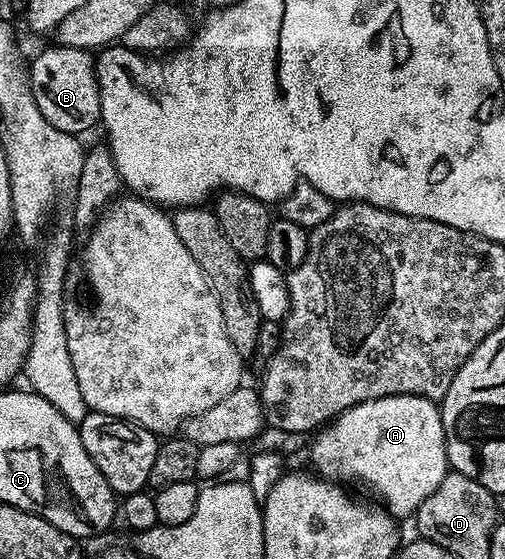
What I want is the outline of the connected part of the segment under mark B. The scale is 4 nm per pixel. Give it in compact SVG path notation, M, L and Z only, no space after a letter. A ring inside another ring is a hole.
M53 44L30 63L31 91L41 114L63 132L79 136L97 126L100 121L99 80L95 72L96 59L87 50Z

